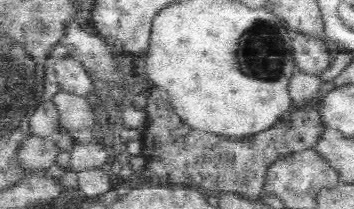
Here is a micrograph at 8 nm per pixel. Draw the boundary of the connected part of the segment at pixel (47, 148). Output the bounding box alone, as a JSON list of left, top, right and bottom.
[17,135,61,173]

